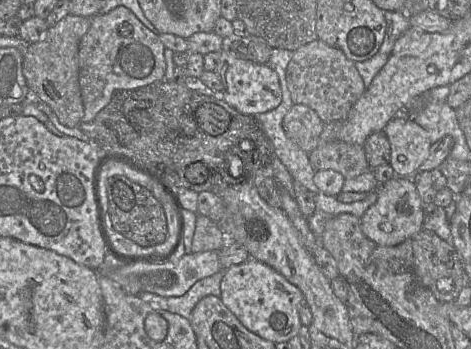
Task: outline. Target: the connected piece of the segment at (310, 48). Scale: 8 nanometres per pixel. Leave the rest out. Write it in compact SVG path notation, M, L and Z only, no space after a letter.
M319 38L299 47L294 51L286 72L293 104L307 105L324 123L346 119L366 89L355 63L342 50L329 46Z

